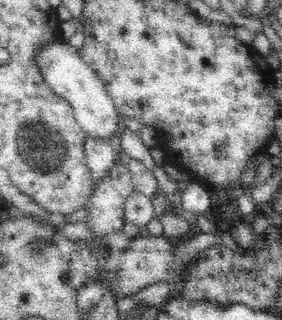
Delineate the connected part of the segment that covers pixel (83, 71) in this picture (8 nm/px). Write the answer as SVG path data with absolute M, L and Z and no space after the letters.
M47 42L35 50L35 61L47 85L55 94L67 100L74 109L74 118L87 138L113 138L117 132L119 114L113 99L107 94L103 81L81 58L80 51L66 42Z

